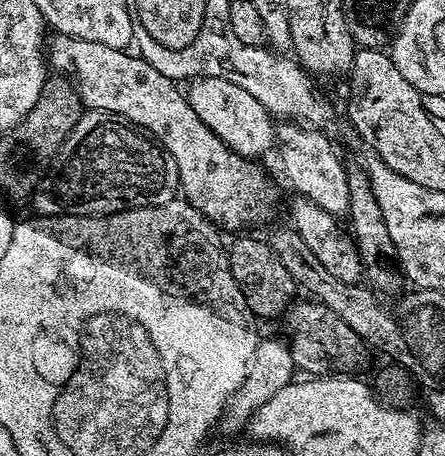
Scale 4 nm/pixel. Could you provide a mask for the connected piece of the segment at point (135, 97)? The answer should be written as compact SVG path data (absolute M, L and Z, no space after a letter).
M55 33L48 42L49 65L67 74L62 76L72 83L87 111L103 110L157 139L178 175L180 194L185 201L223 231L248 225L274 194L265 172L257 166L259 163L234 153L210 131L196 116L183 91L174 87L175 79L156 72L137 53L130 53L69 38L67 34Z

